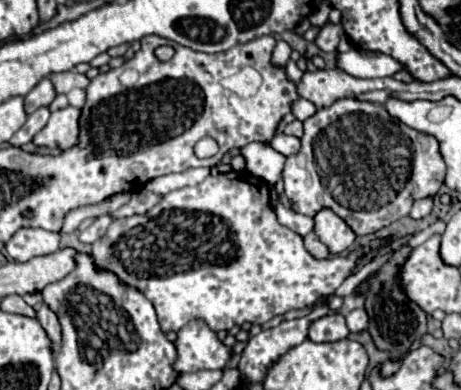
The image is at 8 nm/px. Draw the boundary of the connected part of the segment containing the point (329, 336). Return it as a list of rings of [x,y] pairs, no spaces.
[[[330,312],[314,320],[314,324],[310,324],[310,330],[308,330],[308,338],[312,342],[334,342],[346,336],[348,336],[348,328],[346,328],[344,316],[338,312]]]

